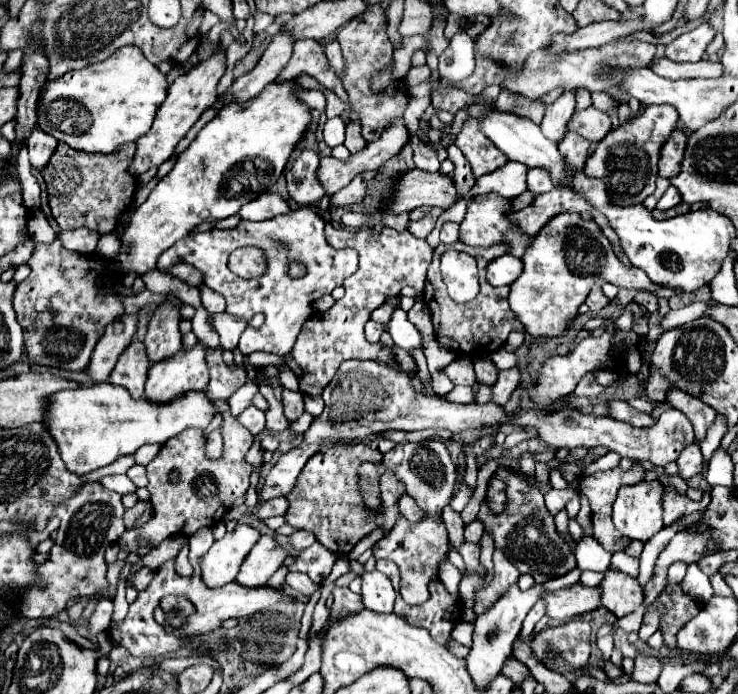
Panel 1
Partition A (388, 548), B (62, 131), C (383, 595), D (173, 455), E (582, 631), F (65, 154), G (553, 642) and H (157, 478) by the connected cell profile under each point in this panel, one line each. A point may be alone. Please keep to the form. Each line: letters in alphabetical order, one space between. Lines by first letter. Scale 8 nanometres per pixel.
A
B
C
D H
E G
F

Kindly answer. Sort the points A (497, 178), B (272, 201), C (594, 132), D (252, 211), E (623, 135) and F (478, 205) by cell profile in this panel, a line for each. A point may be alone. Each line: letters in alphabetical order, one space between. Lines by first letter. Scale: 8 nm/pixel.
A
B D
C
E
F

